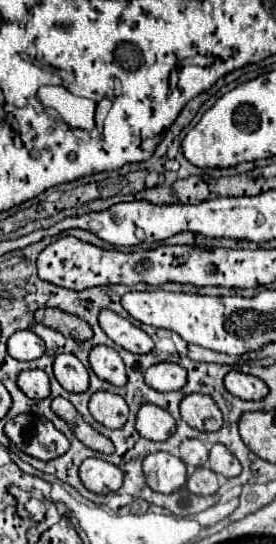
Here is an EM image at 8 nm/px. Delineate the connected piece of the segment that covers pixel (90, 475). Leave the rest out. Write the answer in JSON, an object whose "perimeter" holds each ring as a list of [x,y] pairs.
{"perimeter":[[[86,459],[80,465],[80,479],[84,483],[84,487],[92,493],[98,495],[106,495],[112,491],[118,491],[122,487],[122,471],[102,459]]]}

